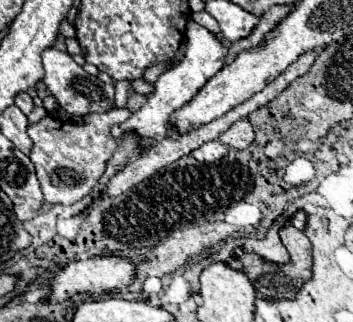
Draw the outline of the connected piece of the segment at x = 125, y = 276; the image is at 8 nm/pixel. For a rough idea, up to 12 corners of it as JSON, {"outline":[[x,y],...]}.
{"outline":[[110,254],[70,262],[48,282],[50,304],[126,288],[136,260]]}

